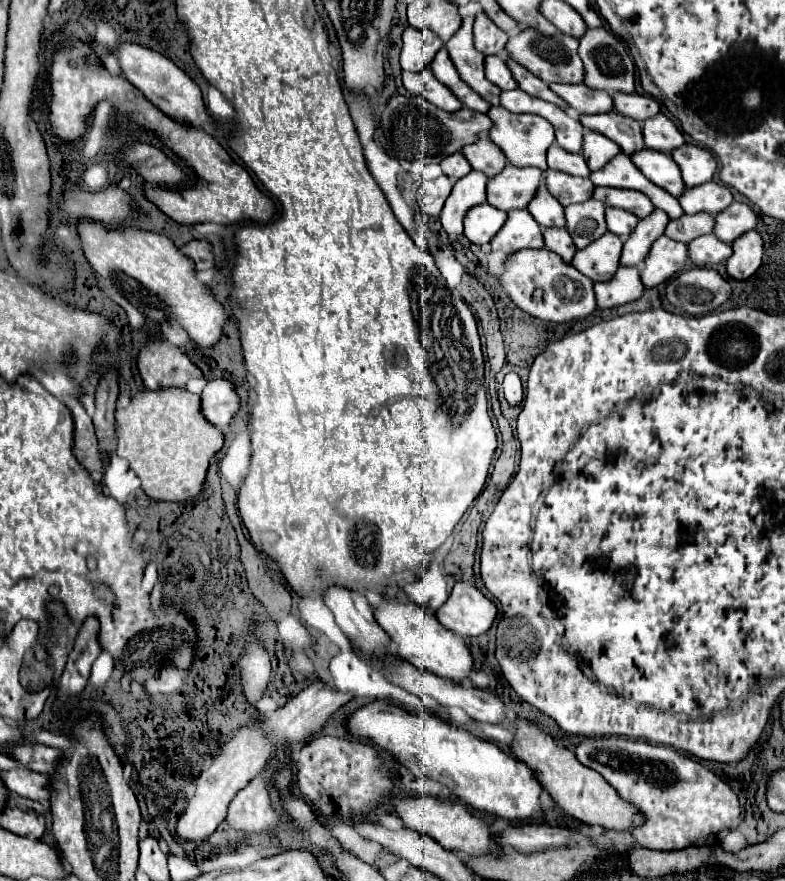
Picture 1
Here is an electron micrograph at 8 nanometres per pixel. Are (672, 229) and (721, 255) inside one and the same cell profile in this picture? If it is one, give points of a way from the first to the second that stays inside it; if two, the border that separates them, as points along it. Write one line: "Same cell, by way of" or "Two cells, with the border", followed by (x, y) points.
Two cells, with the border (687, 244), (693, 241), (693, 239), (700, 237), (701, 235), (708, 235), (709, 233), (713, 232)

